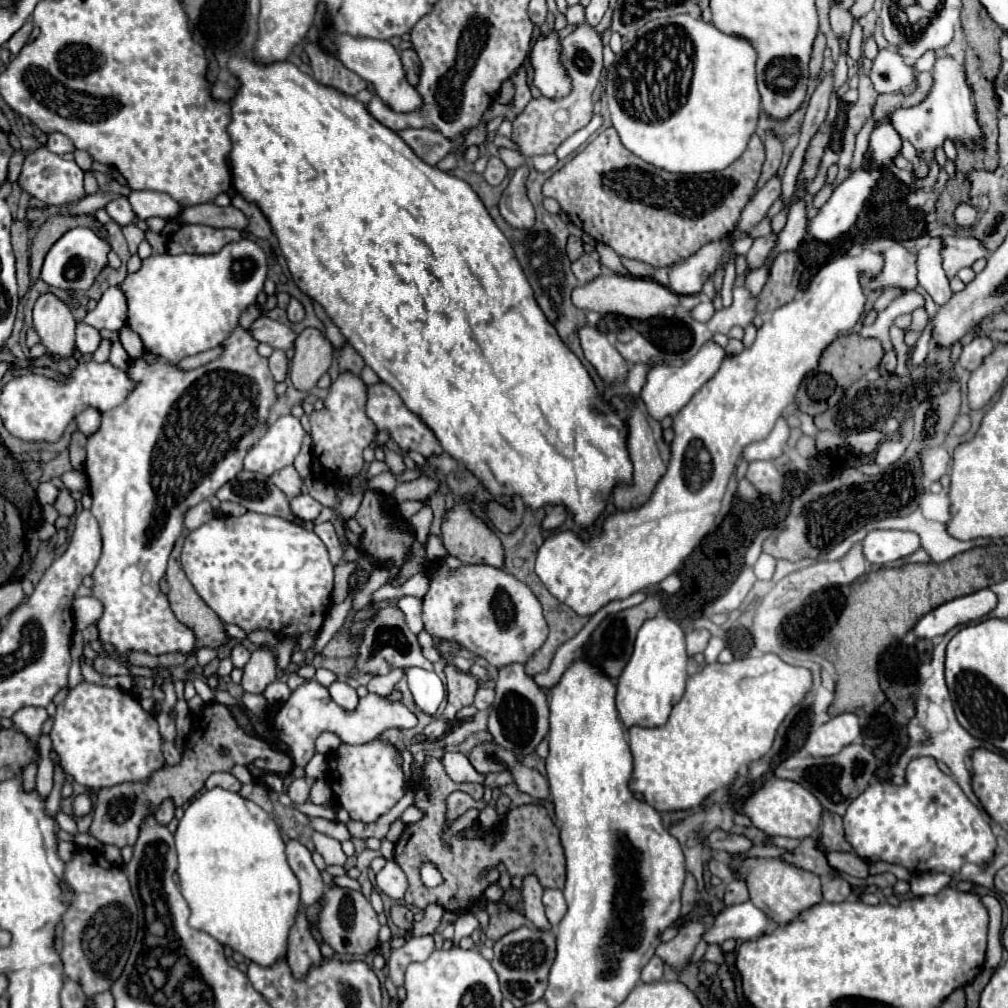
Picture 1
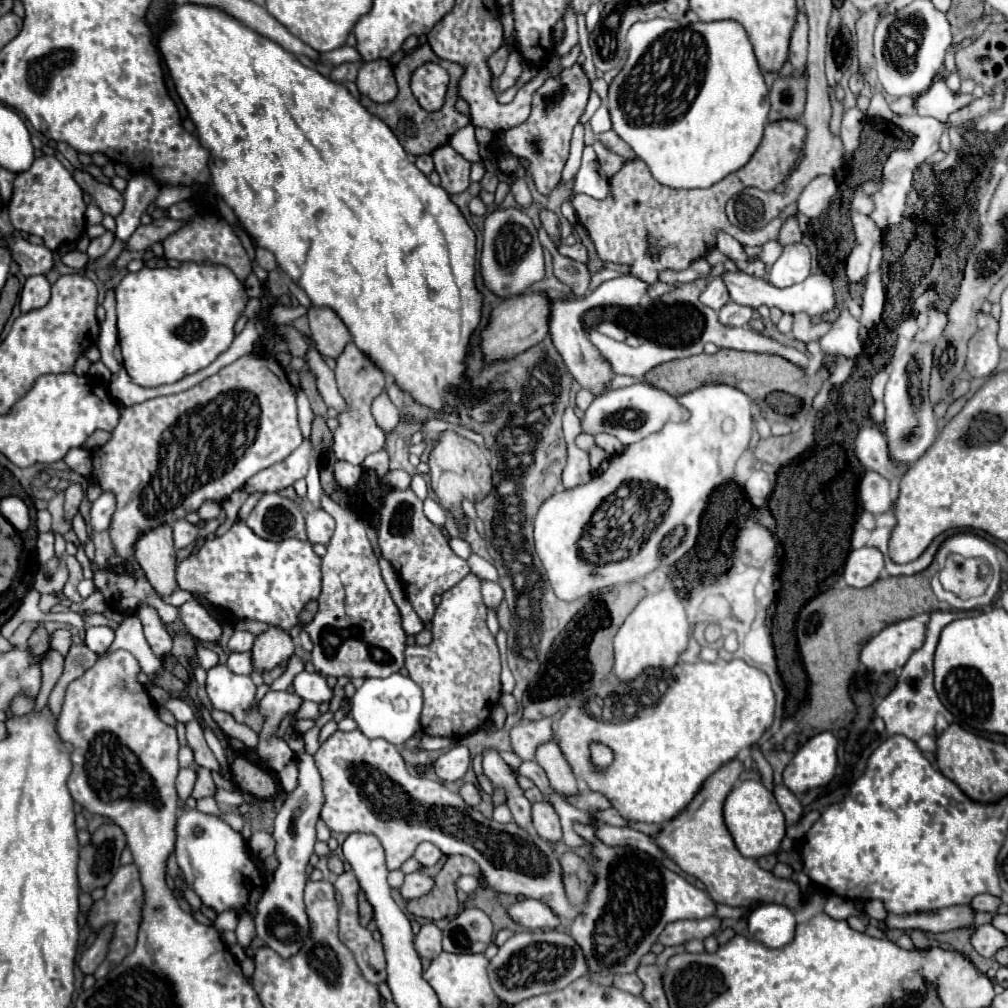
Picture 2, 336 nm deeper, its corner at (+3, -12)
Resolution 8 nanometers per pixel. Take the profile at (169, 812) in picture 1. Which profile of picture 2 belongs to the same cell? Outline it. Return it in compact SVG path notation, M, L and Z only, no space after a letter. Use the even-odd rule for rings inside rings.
M141 607L141 611L137 611L137 617L143 623L145 639L151 647L151 651L155 653L155 657L163 659L165 655L169 655L171 653L171 635L157 619L157 613L151 607Z

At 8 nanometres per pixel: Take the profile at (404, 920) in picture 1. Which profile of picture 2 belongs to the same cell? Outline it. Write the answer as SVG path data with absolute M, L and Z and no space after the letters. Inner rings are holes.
M359 893L359 921L361 921L363 927L367 927L371 919L373 919L373 907L371 907L369 901L365 899L365 895Z

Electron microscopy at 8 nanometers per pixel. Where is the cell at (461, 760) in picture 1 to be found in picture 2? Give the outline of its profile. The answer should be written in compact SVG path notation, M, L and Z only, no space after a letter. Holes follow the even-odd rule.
M455 745L453 749L449 749L447 753L443 753L435 763L435 773L437 777L447 783L447 781L459 781L467 767L471 765L471 755L469 755L469 749L463 747L463 745Z

